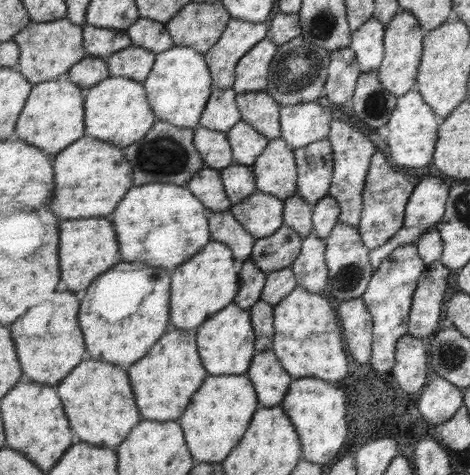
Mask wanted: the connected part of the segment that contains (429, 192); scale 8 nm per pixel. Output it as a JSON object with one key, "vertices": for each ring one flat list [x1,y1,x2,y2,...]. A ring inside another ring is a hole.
{"vertices":[[425,177,421,179,418,186,415,187,414,193,411,194,406,207,406,218,403,227,390,239,385,245,370,250,370,260,373,267,379,269,383,261,389,257,393,251,398,249,400,245,407,245,408,243,417,244,426,233,434,225,437,226,442,221,442,217,446,214,446,203,450,196,450,188,441,177]]}

